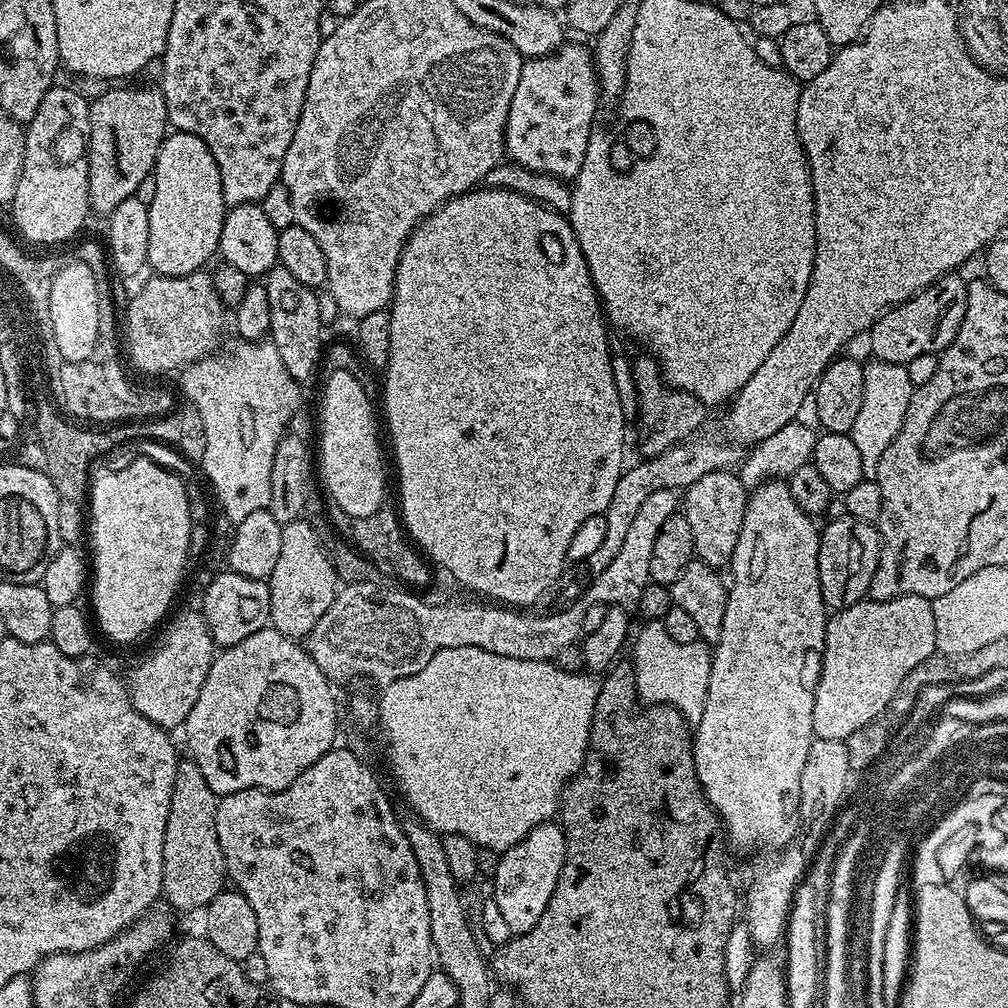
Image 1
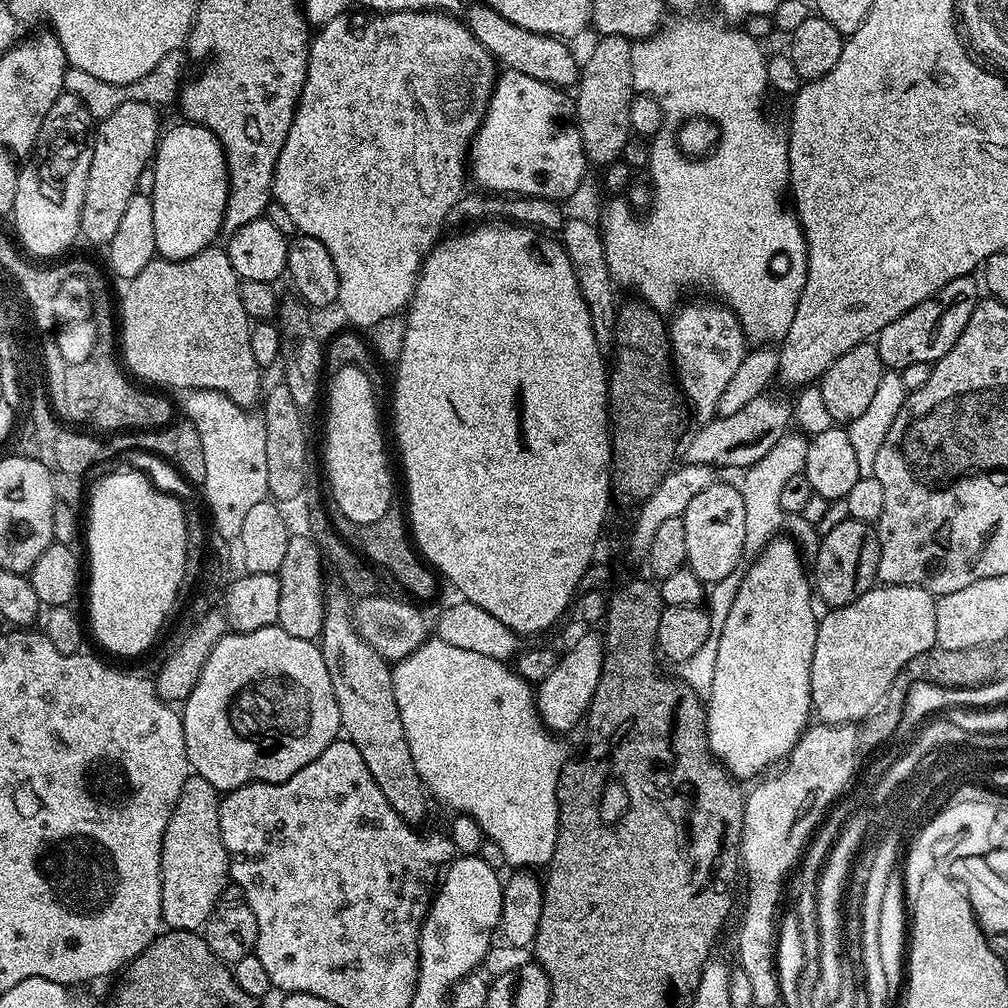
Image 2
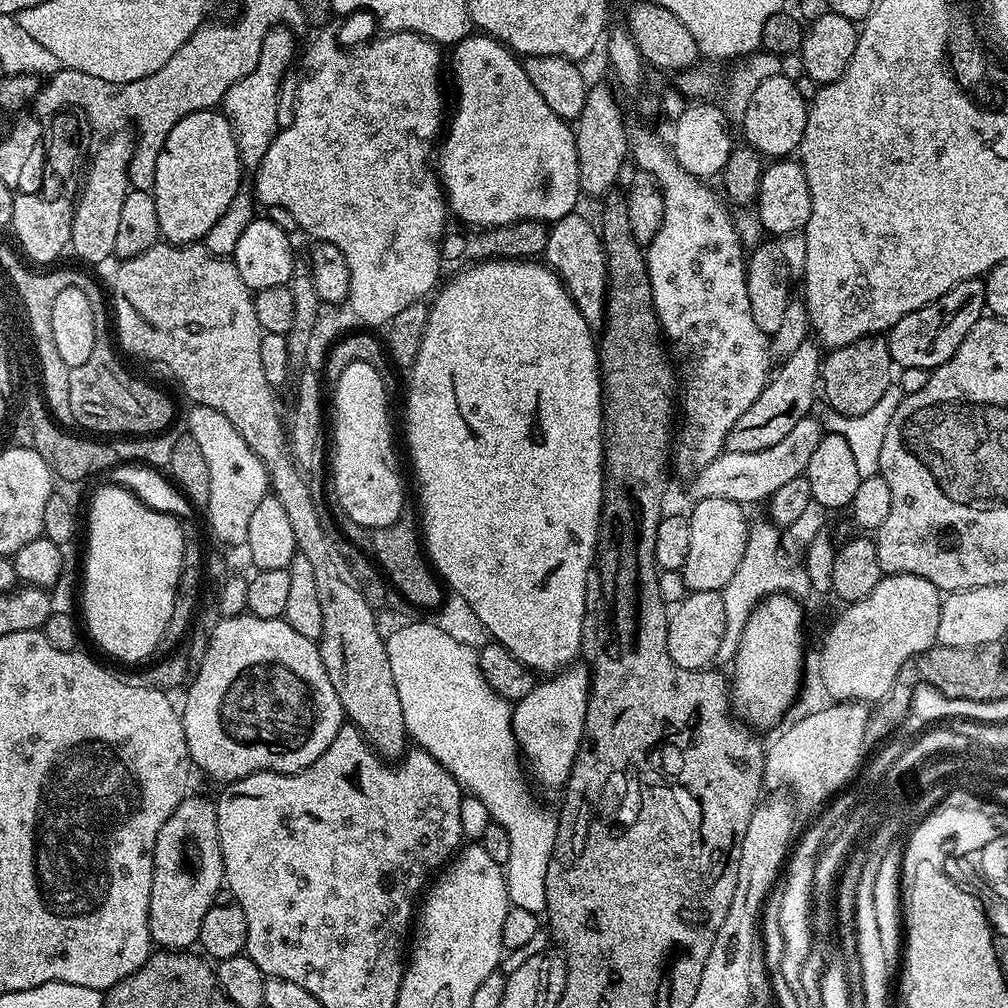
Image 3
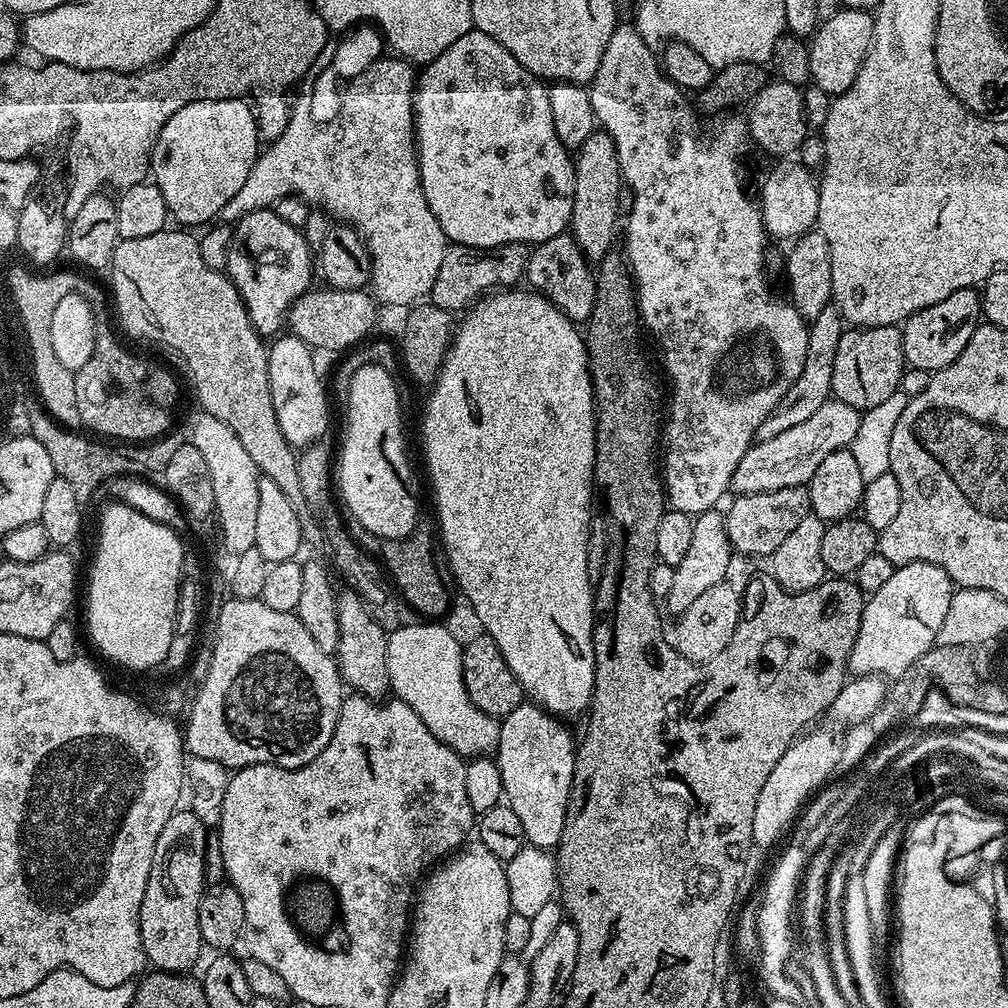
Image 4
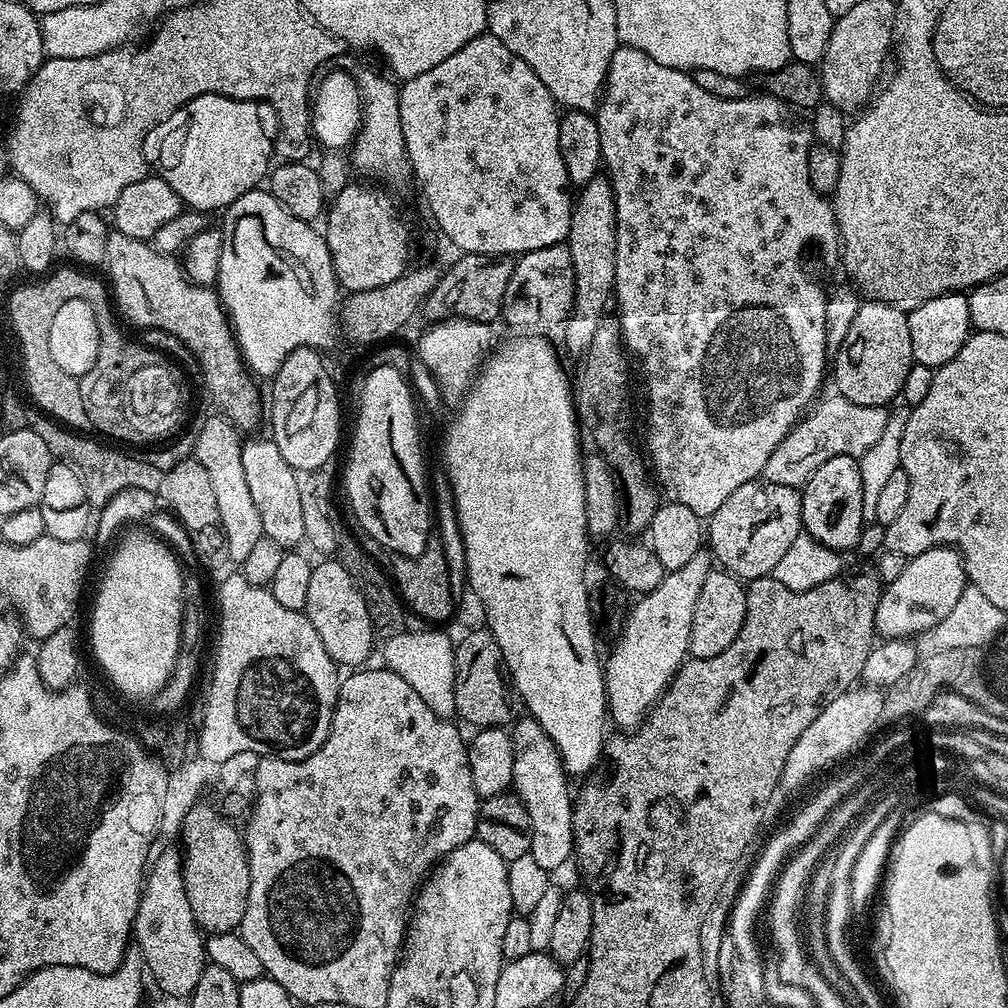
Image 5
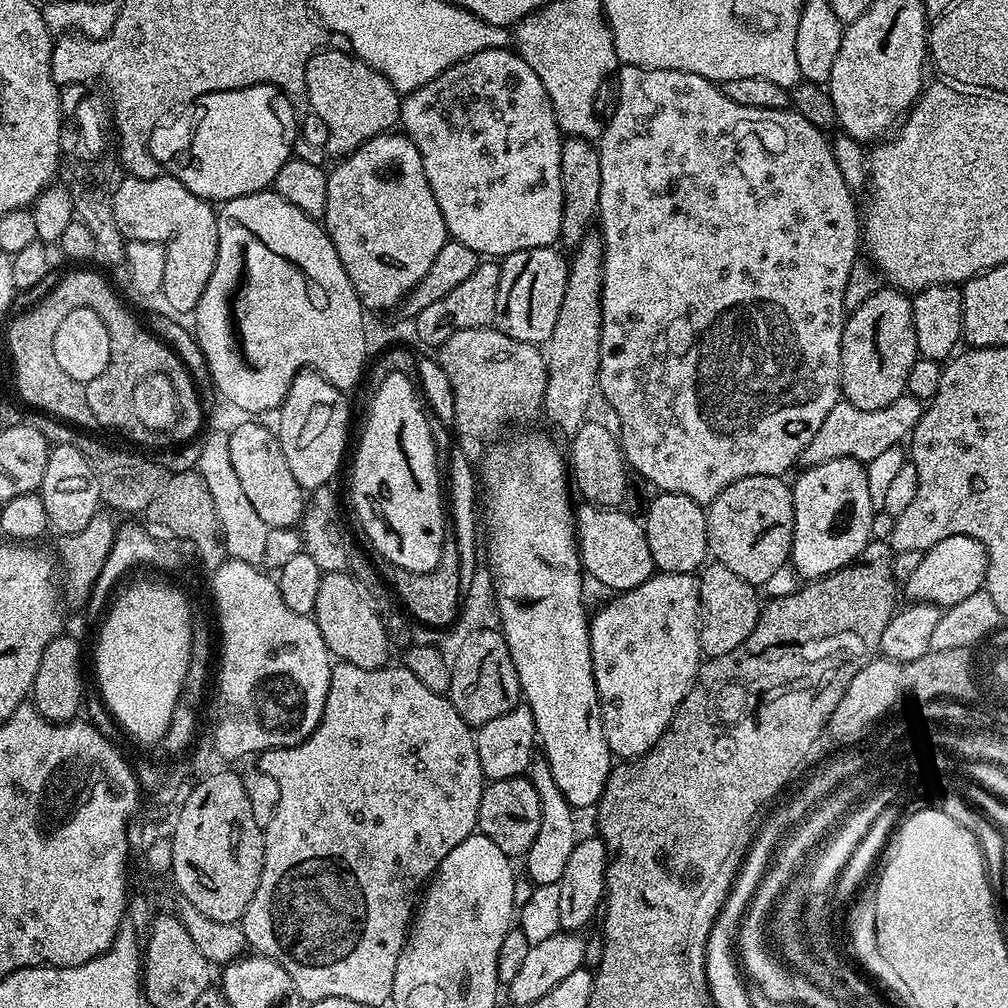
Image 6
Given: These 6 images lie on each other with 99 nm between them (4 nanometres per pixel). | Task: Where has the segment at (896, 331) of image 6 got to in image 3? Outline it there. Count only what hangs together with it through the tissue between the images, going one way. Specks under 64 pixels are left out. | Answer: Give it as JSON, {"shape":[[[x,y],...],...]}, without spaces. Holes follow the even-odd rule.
{"shape":[[[883,335],[863,336],[841,348],[833,348],[823,357],[820,366],[822,396],[840,418],[866,414],[894,384],[894,365],[890,346]]]}

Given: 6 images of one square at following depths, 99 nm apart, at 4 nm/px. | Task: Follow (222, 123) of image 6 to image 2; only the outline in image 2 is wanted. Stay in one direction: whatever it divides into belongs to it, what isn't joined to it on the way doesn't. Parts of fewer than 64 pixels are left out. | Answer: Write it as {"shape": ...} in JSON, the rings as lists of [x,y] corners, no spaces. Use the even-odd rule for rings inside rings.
{"shape":[[[179,123],[161,135],[151,165],[154,170],[154,190],[150,199],[154,214],[156,256],[165,260],[194,258],[194,254],[213,247],[217,243],[216,235],[221,235],[224,226],[224,211],[228,201],[228,163],[216,133],[203,128],[201,124]]]}

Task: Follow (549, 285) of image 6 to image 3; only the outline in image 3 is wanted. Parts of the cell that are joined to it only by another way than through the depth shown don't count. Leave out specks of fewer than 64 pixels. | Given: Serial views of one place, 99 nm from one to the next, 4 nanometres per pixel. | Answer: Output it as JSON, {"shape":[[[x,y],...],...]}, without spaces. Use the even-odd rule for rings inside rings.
{"shape":[[[579,211],[563,216],[549,227],[548,241],[543,259],[556,276],[564,283],[574,306],[578,306],[578,314],[586,318],[586,322],[594,330],[603,329],[604,311],[606,310],[606,290],[608,275],[606,274],[606,258],[604,244],[595,223],[580,216]]]}

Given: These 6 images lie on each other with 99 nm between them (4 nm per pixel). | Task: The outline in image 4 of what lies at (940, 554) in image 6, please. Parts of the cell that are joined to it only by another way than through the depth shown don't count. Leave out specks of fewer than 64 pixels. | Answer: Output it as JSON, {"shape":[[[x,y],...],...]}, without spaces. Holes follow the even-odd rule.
{"shape":[[[930,562],[899,565],[876,592],[865,599],[862,626],[854,650],[850,650],[849,669],[856,676],[895,678],[936,644],[942,622],[948,620],[950,598],[954,595],[952,579]]]}

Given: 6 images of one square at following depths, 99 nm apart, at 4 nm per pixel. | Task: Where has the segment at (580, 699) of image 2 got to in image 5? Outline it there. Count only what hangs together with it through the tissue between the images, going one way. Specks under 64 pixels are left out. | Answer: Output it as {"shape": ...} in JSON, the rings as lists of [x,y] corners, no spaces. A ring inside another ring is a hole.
{"shape":[[[521,718],[511,725],[512,741],[514,742],[514,778],[512,788],[514,795],[526,806],[526,814],[530,814],[532,841],[530,854],[542,870],[549,874],[555,873],[555,868],[563,866],[574,856],[574,830],[572,829],[573,793],[568,793],[570,777],[564,771],[564,763],[550,742],[550,734],[538,726],[531,718]]]}

